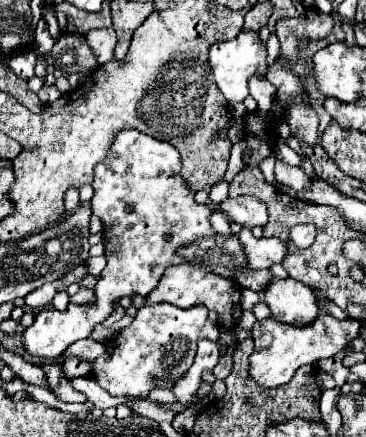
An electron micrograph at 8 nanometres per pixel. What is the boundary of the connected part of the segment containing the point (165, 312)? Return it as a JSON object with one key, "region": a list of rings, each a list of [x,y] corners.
{"region":[[[169,303],[139,307],[133,323],[105,341],[107,353],[93,361],[93,379],[113,397],[145,397],[153,379],[179,379],[195,359],[197,341],[219,337],[219,327],[207,319],[207,313],[207,307],[179,309]]]}

